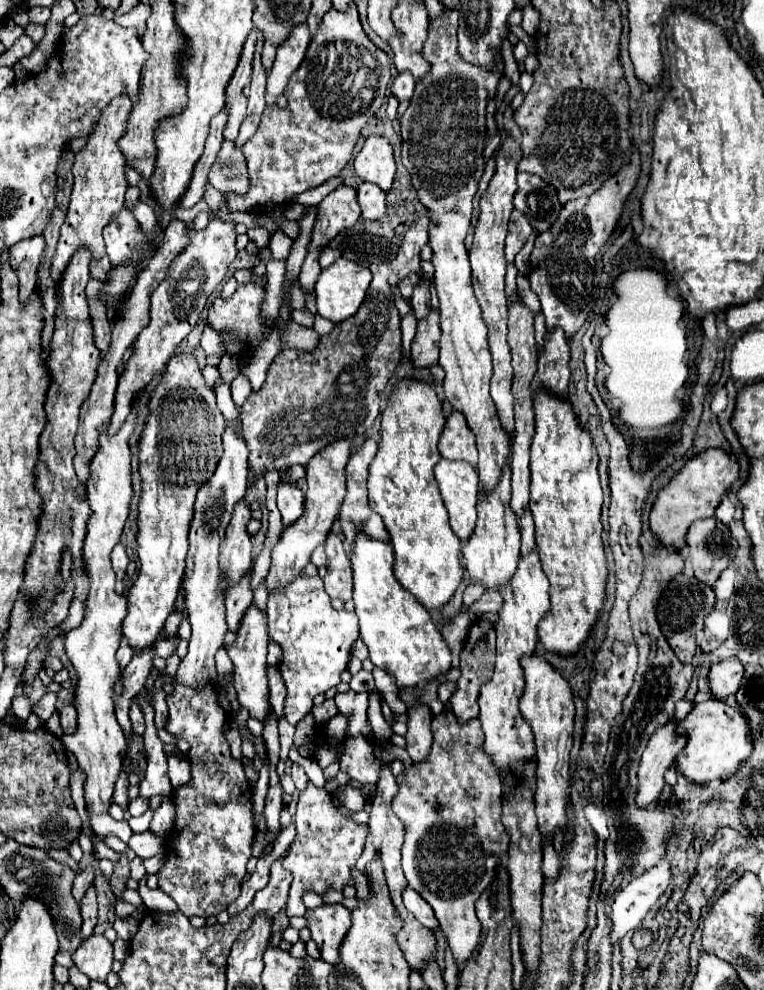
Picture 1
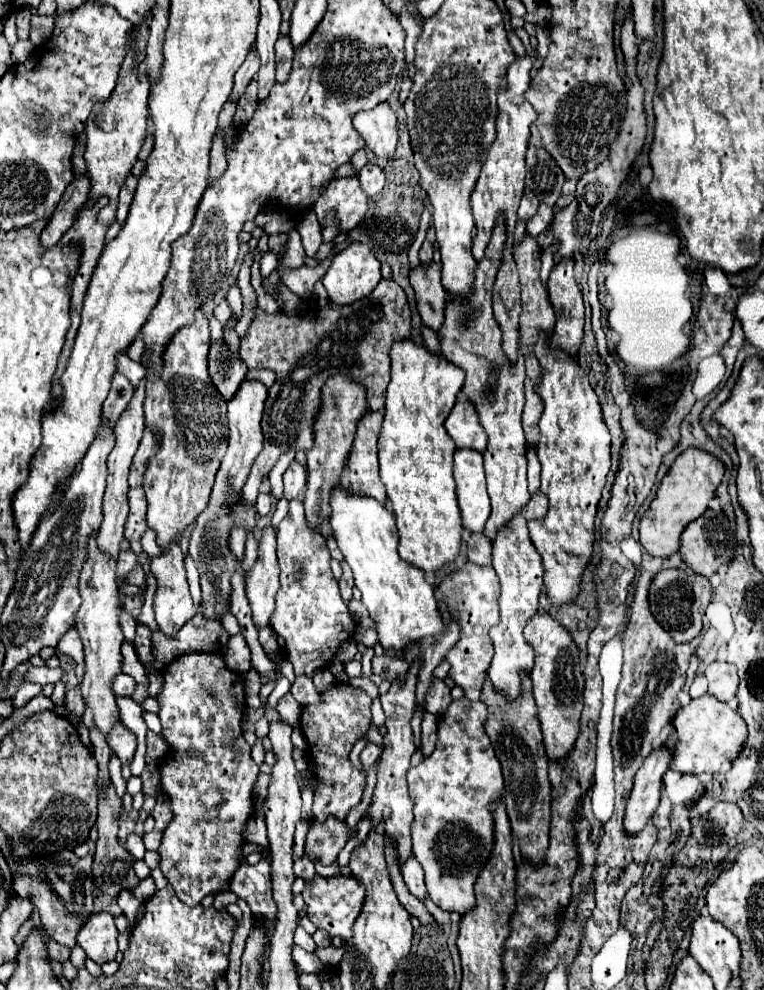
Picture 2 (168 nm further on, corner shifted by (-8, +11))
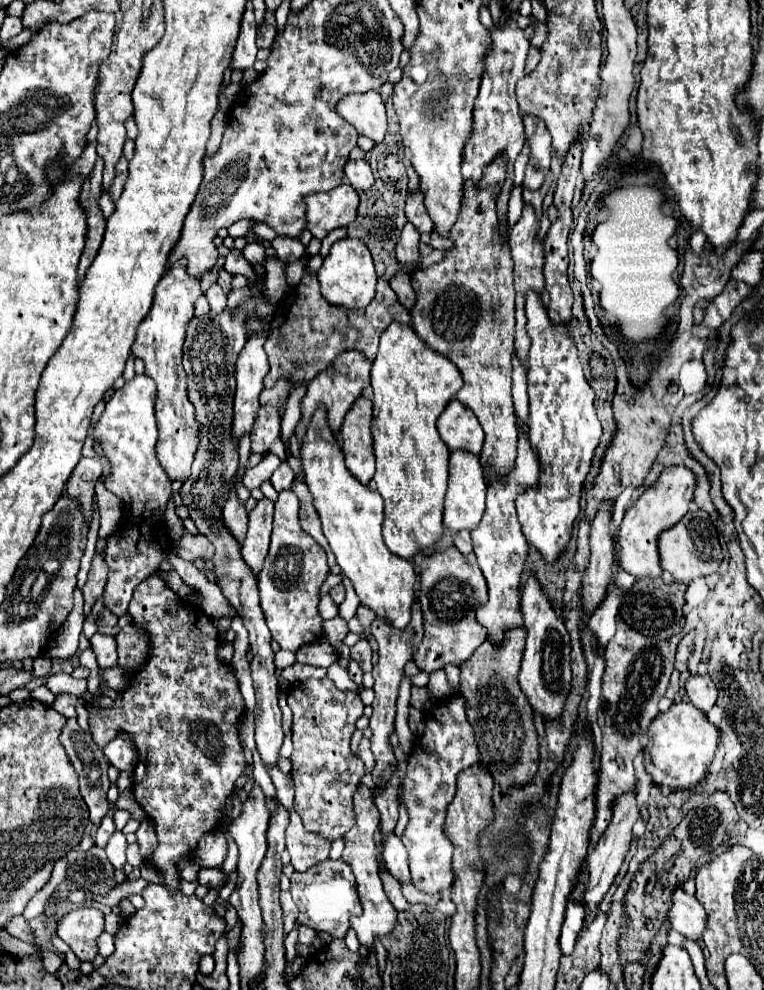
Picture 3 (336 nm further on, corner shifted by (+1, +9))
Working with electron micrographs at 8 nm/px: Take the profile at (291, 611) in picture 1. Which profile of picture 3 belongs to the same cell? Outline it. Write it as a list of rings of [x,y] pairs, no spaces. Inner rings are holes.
[[[287,489],[279,493],[275,501],[275,521],[271,533],[271,547],[265,557],[263,569],[259,573],[259,593],[261,607],[267,619],[271,637],[281,645],[281,649],[297,651],[301,645],[319,639],[323,631],[323,619],[317,611],[319,587],[329,575],[325,549],[301,529],[299,525],[299,499]]]

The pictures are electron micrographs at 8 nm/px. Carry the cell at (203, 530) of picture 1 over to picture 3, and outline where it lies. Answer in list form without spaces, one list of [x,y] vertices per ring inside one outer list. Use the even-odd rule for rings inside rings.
[[[255,331],[249,335],[241,355],[235,363],[235,411],[233,411],[233,437],[241,439],[243,433],[253,429],[253,421],[257,417],[259,393],[263,389],[263,377],[269,371],[269,361],[265,355],[265,341],[269,331]]]

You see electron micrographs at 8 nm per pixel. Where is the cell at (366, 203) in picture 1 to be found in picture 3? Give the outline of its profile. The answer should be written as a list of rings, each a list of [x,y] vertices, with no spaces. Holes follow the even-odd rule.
[[[359,159],[359,161],[347,161],[345,163],[345,177],[347,177],[347,183],[357,191],[357,193],[363,193],[367,191],[375,177],[371,173],[371,167],[367,161]]]

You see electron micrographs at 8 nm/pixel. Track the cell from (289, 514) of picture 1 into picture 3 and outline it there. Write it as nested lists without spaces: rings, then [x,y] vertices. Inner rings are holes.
[[[283,461],[281,465],[279,465],[279,469],[271,475],[271,483],[273,483],[273,487],[277,489],[277,491],[285,491],[285,489],[291,489],[291,485],[293,485],[293,471],[291,471],[291,467]]]

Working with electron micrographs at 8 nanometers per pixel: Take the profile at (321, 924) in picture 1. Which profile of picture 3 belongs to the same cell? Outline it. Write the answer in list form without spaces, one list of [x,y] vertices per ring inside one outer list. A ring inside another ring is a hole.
[[[325,859],[305,873],[295,871],[289,879],[291,895],[299,907],[301,925],[315,931],[327,931],[331,937],[343,939],[349,929],[349,919],[353,915],[361,915],[361,903],[357,897],[357,885],[351,867],[343,859]]]

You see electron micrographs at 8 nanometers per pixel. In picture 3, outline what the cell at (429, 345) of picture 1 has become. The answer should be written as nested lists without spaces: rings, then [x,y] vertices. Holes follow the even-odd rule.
[[[407,221],[405,227],[403,227],[403,233],[401,233],[401,239],[397,243],[397,261],[407,265],[405,271],[409,275],[413,275],[415,271],[415,265],[417,265],[417,259],[419,259],[419,231]]]

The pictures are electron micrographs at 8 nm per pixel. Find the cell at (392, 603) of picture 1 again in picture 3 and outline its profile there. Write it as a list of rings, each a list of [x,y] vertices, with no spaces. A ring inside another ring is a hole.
[[[319,405],[313,413],[305,439],[301,441],[299,455],[323,535],[327,537],[341,571],[351,579],[361,605],[371,607],[377,617],[389,619],[395,627],[405,629],[411,621],[411,605],[415,601],[415,569],[411,561],[393,555],[383,543],[383,499],[377,491],[357,481],[345,467],[341,445],[327,423],[325,405]]]

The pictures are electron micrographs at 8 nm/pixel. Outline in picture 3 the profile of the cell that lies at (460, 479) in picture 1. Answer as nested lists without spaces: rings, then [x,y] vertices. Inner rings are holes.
[[[451,451],[449,457],[449,489],[445,497],[445,513],[443,513],[443,525],[453,531],[473,531],[483,513],[485,513],[485,477],[483,477],[483,467],[479,463],[479,457],[473,453],[465,451]]]

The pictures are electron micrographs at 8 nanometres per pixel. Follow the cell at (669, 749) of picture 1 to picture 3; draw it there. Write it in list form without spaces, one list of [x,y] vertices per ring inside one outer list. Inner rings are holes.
[[[623,795],[615,809],[613,809],[613,819],[609,823],[609,827],[605,829],[605,833],[601,835],[599,843],[591,849],[589,857],[587,857],[587,887],[585,887],[585,893],[583,893],[583,907],[585,907],[585,919],[583,919],[583,931],[585,927],[589,927],[589,923],[595,919],[597,911],[599,911],[599,903],[603,899],[603,895],[609,891],[615,875],[619,873],[619,867],[629,851],[629,843],[631,843],[631,829],[635,825],[635,821],[639,819],[639,809],[637,809],[637,801],[635,801],[635,795]]]

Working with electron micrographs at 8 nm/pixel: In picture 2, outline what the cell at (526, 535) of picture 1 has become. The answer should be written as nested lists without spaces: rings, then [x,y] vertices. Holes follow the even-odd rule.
[[[530,449],[526,457],[528,457],[528,491],[534,495],[536,491],[540,491],[540,463],[534,449]]]

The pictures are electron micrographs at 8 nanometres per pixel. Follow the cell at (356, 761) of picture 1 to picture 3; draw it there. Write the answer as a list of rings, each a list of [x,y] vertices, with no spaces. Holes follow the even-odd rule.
[[[363,737],[361,743],[359,743],[359,757],[363,759],[367,771],[371,771],[373,765],[375,765],[375,757],[373,757],[373,751],[371,751],[371,741],[365,739],[365,737]]]

